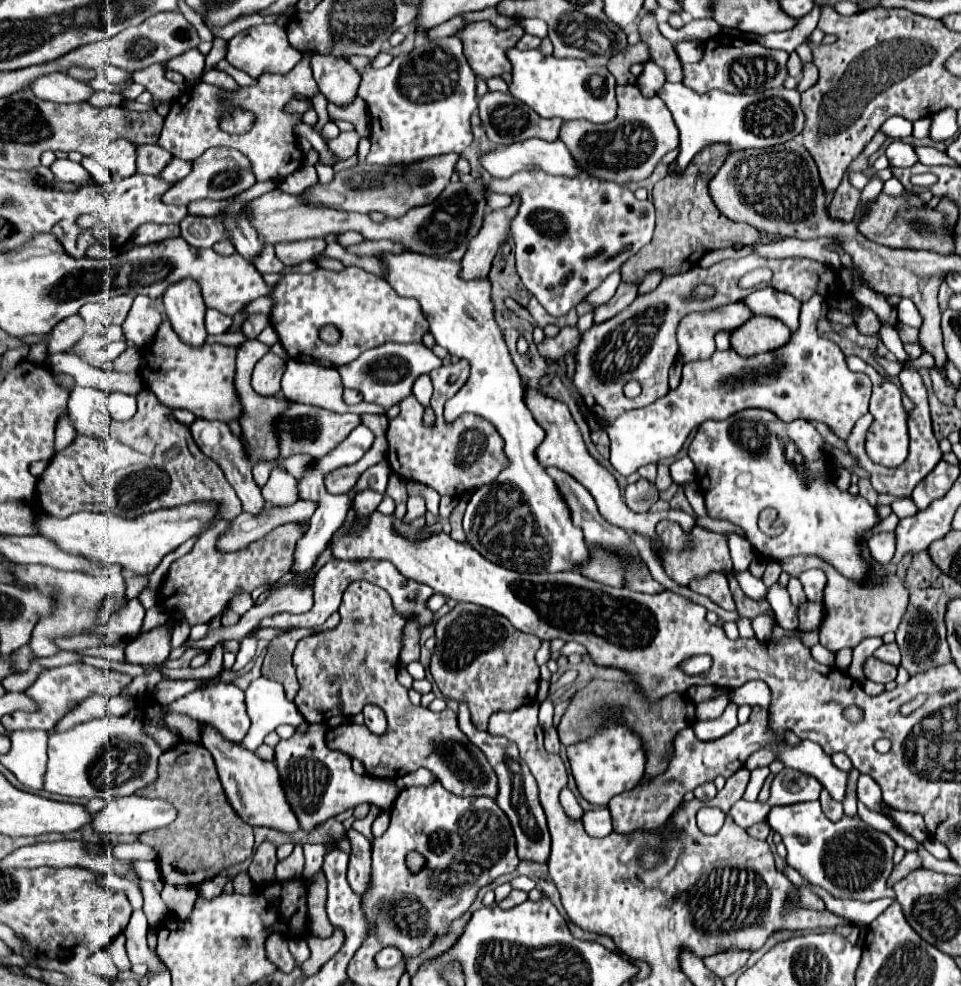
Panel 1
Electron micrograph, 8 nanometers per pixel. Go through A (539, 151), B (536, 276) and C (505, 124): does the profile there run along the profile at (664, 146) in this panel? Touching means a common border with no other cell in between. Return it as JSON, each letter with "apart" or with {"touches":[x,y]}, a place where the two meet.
{"A":{"touches":[571,155]},"B":{"touches":[604,180]},"C":{"touches":[560,130]}}

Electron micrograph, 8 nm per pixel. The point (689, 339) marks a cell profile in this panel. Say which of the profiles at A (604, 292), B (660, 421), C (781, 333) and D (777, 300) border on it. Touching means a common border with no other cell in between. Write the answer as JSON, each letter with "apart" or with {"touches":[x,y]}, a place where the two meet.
{"A":"apart","B":{"touches":[699,359]},"C":{"touches":[742,324]},"D":{"touches":[747,307]}}

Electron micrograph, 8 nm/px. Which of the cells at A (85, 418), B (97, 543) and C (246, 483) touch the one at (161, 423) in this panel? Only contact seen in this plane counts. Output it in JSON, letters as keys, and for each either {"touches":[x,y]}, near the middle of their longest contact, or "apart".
{"A":{"touches":[94,437]},"B":{"touches":[139,515]},"C":{"touches":[219,467]}}

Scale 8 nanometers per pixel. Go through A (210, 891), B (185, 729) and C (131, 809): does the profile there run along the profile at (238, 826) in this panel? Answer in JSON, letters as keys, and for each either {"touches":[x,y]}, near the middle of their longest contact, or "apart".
{"A":{"touches":[210,878]},"B":{"touches":[190,741]},"C":{"touches":[163,800]}}

